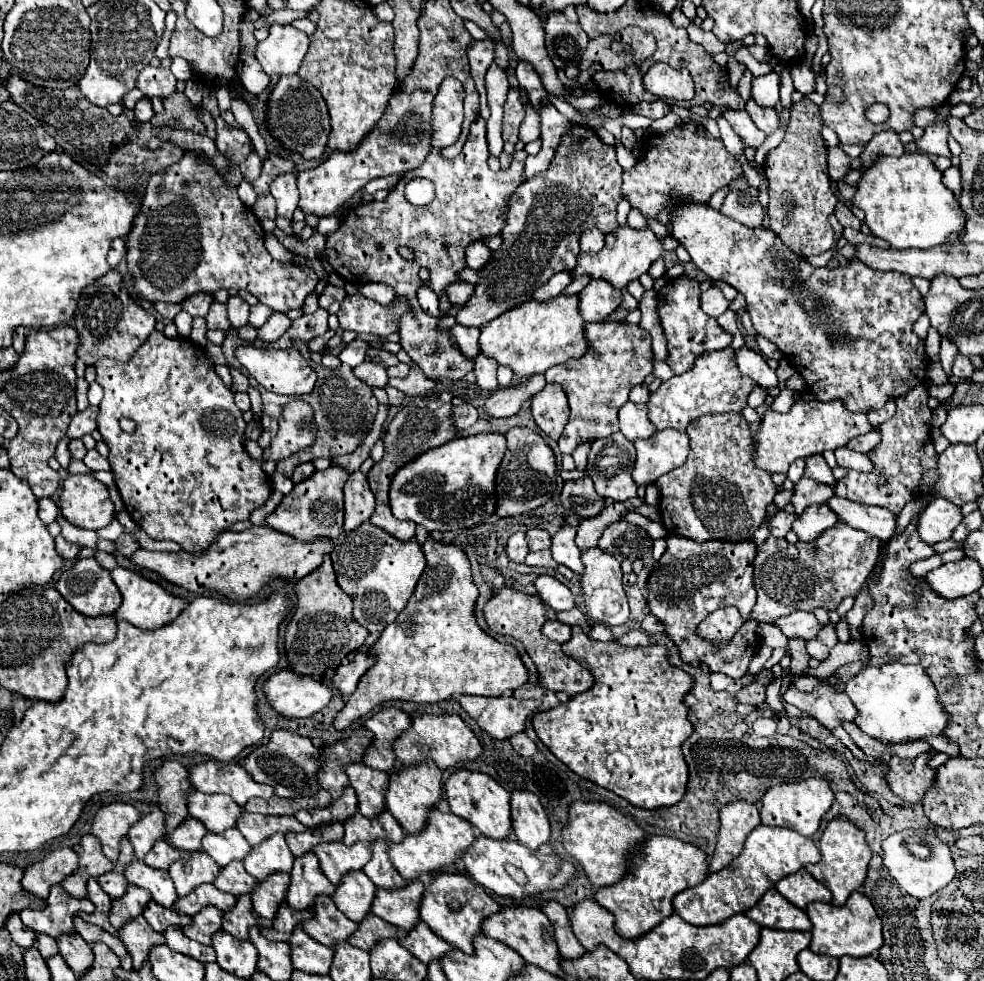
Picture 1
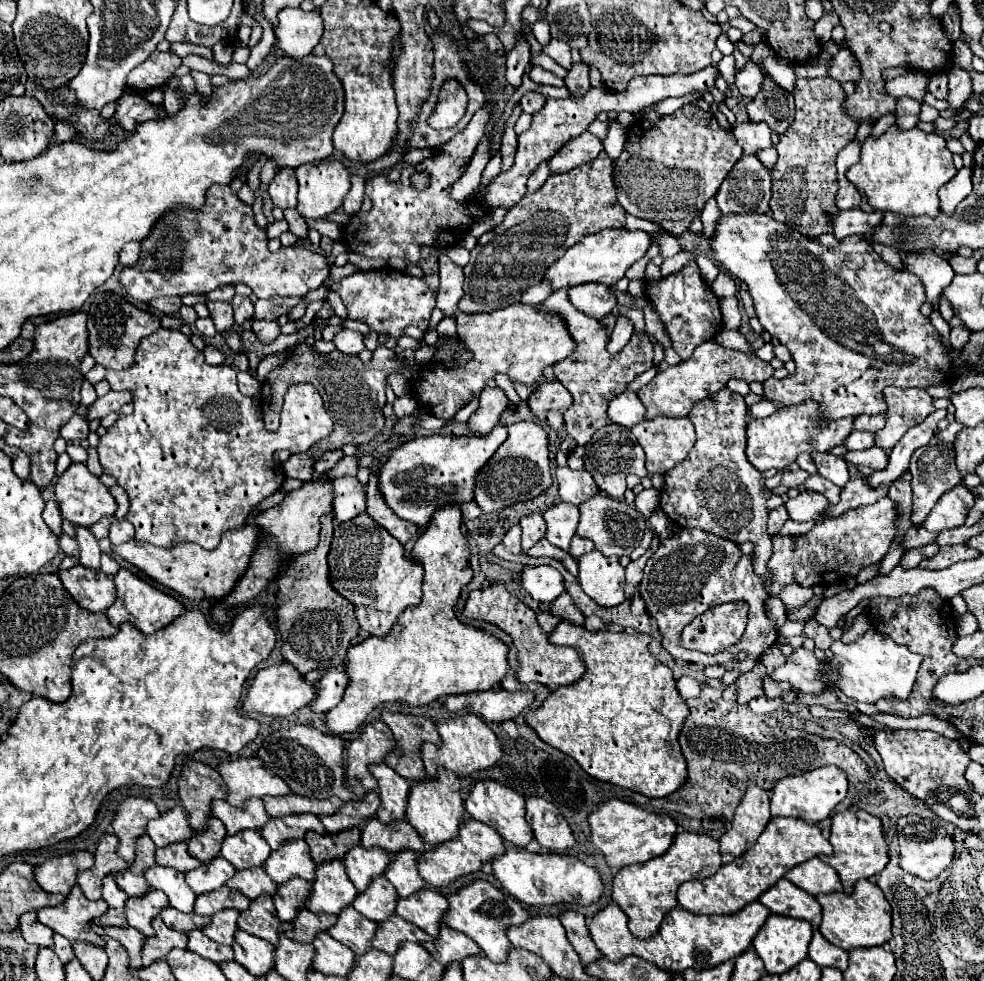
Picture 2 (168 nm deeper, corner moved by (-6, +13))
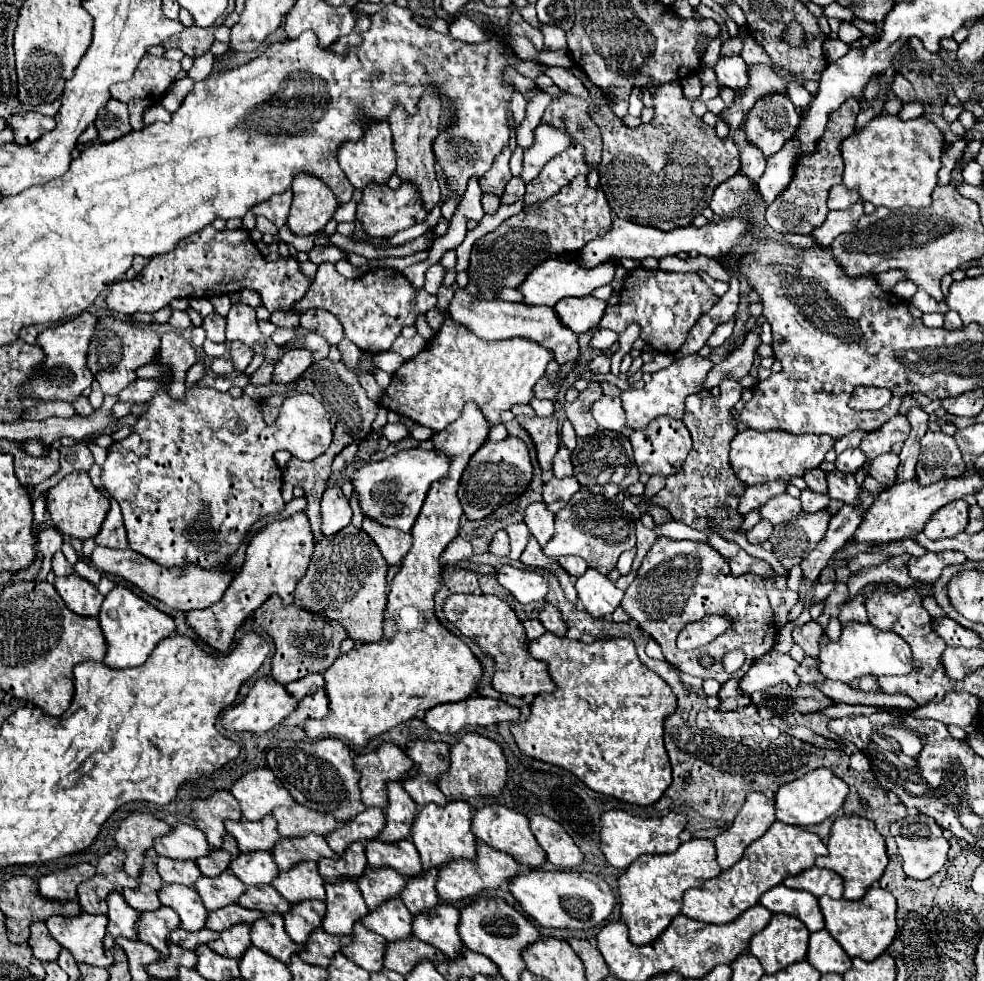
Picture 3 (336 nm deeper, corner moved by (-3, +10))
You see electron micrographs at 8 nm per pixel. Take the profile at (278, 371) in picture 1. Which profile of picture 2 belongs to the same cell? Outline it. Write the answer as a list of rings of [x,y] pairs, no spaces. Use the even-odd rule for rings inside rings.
[[[158,328],[136,348],[132,368],[120,372],[106,370],[106,380],[112,390],[130,392],[134,396],[134,412],[130,416],[120,414],[100,438],[96,448],[100,464],[104,472],[116,476],[118,484],[128,492],[130,512],[126,520],[134,524],[136,538],[156,546],[196,542],[206,550],[214,550],[226,530],[246,522],[248,508],[282,488],[284,470],[280,462],[274,462],[272,454],[276,450],[302,453],[332,432],[332,418],[312,384],[296,384],[286,392],[282,424],[278,432],[268,432],[264,428],[261,404],[240,394],[236,370],[230,366],[206,364],[204,354],[180,330]]]

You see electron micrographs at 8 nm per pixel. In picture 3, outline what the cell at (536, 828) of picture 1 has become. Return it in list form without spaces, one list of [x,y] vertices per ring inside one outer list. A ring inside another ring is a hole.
[[[533,815],[529,821],[535,839],[555,867],[573,869],[585,861],[579,847],[573,843],[573,839],[569,839],[569,835],[563,827],[559,827],[559,823],[553,823],[553,819],[545,815]]]

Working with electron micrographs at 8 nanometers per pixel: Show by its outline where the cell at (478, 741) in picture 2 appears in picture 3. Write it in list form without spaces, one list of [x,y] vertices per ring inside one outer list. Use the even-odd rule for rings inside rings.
[[[467,733],[455,745],[451,745],[451,771],[447,771],[439,781],[437,787],[443,791],[445,797],[497,797],[507,783],[507,761],[503,757],[501,747],[477,733]]]

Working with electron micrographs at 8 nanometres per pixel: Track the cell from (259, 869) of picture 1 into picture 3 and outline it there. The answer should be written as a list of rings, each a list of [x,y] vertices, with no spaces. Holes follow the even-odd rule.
[[[299,863],[289,873],[281,873],[273,887],[291,903],[301,903],[305,899],[325,901],[325,881],[317,871],[317,863]]]

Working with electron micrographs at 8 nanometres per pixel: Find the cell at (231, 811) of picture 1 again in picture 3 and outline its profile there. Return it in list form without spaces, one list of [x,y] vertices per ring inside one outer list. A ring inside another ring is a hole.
[[[267,815],[261,823],[229,821],[227,831],[237,839],[241,853],[273,851],[275,843],[281,839],[281,835],[277,833],[277,821],[271,815]]]

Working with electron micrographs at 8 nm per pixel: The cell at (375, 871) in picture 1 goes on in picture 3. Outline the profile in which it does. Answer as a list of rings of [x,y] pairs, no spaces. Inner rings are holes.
[[[437,869],[427,871],[421,875],[421,879],[407,879],[407,887],[401,893],[401,899],[405,907],[411,911],[411,915],[427,913],[435,905],[439,905],[439,895],[435,889],[437,883]]]

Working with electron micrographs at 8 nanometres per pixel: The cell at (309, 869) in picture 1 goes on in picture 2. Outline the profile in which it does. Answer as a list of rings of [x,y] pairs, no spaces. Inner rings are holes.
[[[340,860],[320,862],[316,864],[316,878],[306,898],[306,908],[316,914],[340,914],[342,908],[352,904],[356,894],[354,884],[344,876],[344,864]]]

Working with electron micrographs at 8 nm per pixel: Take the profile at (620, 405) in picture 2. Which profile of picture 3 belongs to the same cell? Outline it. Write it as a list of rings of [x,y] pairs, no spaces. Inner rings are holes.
[[[601,397],[599,401],[595,401],[591,405],[591,413],[593,419],[597,421],[597,425],[601,429],[613,429],[613,431],[621,431],[625,427],[625,411],[621,407],[621,399],[615,397]]]

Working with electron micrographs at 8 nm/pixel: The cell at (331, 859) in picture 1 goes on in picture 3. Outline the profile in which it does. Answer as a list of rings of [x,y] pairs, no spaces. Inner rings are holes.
[[[365,871],[365,879],[357,883],[369,911],[375,911],[381,903],[399,897],[405,889],[405,879],[397,871]]]

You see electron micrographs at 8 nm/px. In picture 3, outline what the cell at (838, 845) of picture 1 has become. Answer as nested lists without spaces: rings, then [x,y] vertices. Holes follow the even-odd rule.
[[[837,817],[831,829],[831,837],[827,843],[829,853],[825,857],[817,857],[817,867],[833,869],[837,875],[845,881],[845,899],[857,901],[861,899],[867,889],[877,883],[887,867],[887,855],[885,855],[885,839],[877,833],[875,823],[863,817]]]

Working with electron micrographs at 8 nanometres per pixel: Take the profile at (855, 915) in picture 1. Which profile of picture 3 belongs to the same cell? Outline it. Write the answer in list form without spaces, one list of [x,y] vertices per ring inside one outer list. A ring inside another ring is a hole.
[[[871,887],[867,895],[859,901],[847,901],[847,899],[831,899],[831,897],[821,897],[821,911],[825,917],[825,929],[833,935],[833,939],[843,947],[843,951],[849,957],[861,957],[865,961],[873,961],[881,953],[887,951],[887,947],[893,943],[895,933],[897,933],[897,901],[895,897],[881,889],[881,887]]]

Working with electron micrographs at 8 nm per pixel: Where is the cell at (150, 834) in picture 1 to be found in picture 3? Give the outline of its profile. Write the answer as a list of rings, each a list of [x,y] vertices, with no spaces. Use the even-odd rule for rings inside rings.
[[[177,825],[169,835],[157,839],[155,843],[157,855],[169,859],[183,859],[183,861],[197,861],[213,851],[207,843],[207,837],[201,829],[191,825]]]

